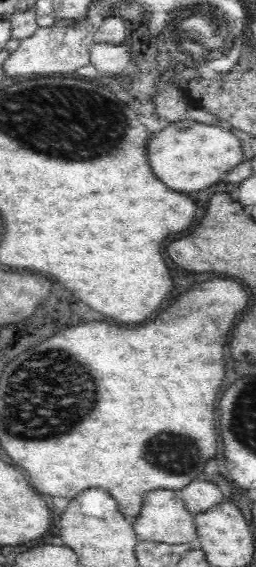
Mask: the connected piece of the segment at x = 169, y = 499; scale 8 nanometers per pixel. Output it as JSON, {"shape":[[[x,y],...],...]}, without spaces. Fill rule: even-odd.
{"shape":[[[157,489],[143,496],[139,515],[131,520],[131,527],[138,541],[183,545],[198,540],[194,515],[187,510],[177,491]]]}

